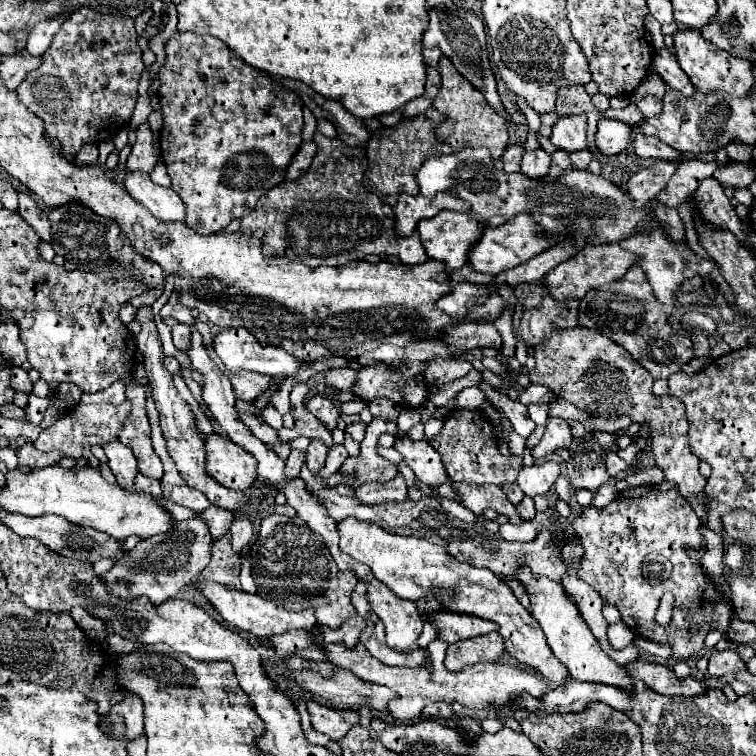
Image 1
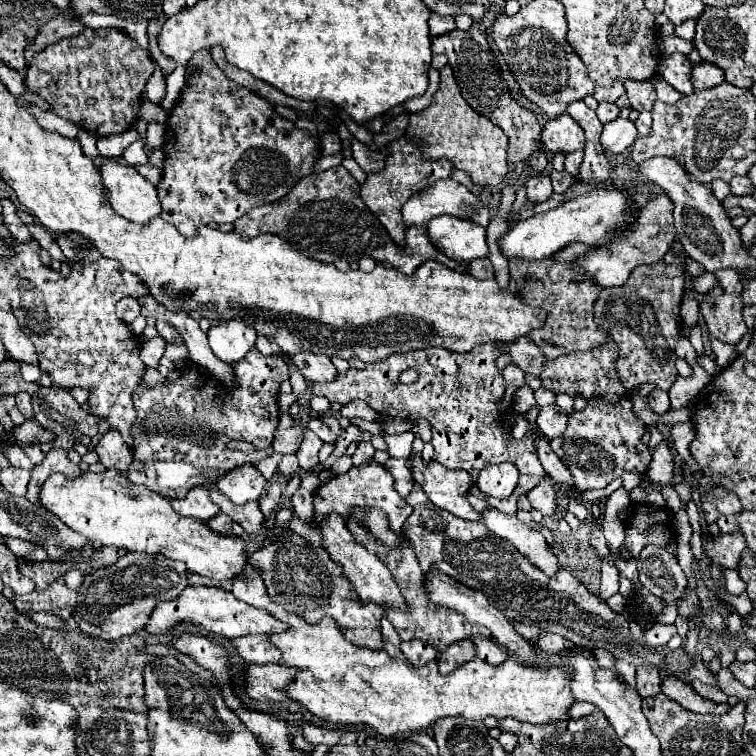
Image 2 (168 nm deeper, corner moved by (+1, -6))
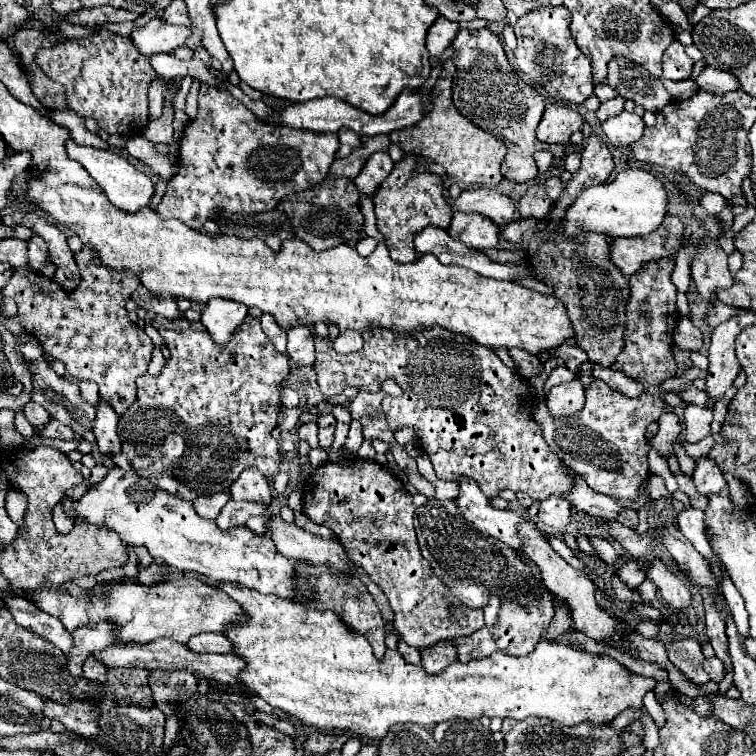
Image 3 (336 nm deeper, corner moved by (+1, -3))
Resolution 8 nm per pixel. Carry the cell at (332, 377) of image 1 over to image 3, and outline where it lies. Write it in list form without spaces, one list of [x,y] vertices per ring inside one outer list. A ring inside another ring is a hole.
[[[297,326],[287,332],[289,342],[287,342],[287,356],[299,366],[313,366],[315,362],[315,340],[313,332],[309,328]]]

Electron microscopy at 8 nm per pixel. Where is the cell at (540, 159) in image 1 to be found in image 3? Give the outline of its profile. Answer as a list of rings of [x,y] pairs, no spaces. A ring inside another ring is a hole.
[[[533,180],[527,188],[527,192],[523,194],[523,198],[519,200],[519,212],[521,212],[521,218],[527,218],[527,216],[535,216],[539,220],[545,220],[547,216],[547,210],[551,206],[551,200],[549,196],[545,194],[545,186],[541,180]]]

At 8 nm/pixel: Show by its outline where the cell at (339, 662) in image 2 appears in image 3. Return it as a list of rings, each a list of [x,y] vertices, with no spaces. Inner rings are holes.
[[[221,582],[218,588],[225,590],[249,614],[249,622],[225,630],[225,634],[235,642],[235,652],[247,662],[247,668],[239,674],[239,680],[247,688],[257,692],[273,708],[281,708],[283,712],[323,732],[339,730],[365,736],[369,740],[381,740],[393,724],[413,722],[425,728],[433,728],[435,724],[451,718],[471,720],[481,716],[499,716],[515,720],[527,720],[535,716],[549,718],[567,726],[585,720],[591,720],[595,724],[607,724],[611,718],[615,718],[627,708],[639,710],[643,706],[645,692],[653,690],[655,686],[653,678],[629,674],[625,666],[621,666],[611,656],[593,656],[589,652],[575,650],[567,644],[557,644],[549,640],[541,640],[533,652],[519,658],[497,652],[489,658],[479,658],[467,664],[455,660],[439,676],[433,676],[427,674],[421,664],[409,664],[399,654],[399,650],[387,648],[385,658],[377,660],[369,642],[365,642],[361,634],[353,634],[353,630],[349,630],[349,626],[345,626],[345,622],[331,610],[321,612],[313,608],[303,608],[285,598],[277,598],[275,594],[259,594],[257,590],[249,590],[232,582]]]

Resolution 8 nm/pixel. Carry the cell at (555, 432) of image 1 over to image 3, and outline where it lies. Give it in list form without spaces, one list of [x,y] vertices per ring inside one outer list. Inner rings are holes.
[[[575,378],[567,384],[559,384],[551,388],[551,392],[545,398],[549,414],[553,418],[567,418],[569,414],[577,414],[585,406],[585,394],[581,382]]]

